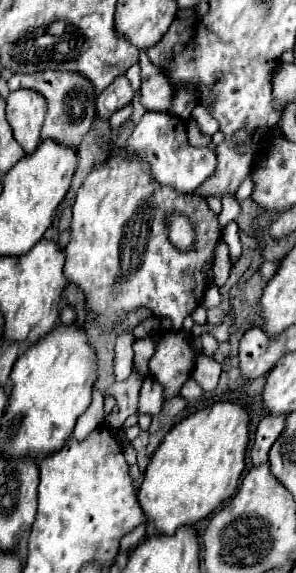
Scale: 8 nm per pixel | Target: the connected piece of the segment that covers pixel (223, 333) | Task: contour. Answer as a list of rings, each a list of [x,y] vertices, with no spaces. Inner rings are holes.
[[[230,314],[224,318],[224,322],[220,326],[212,326],[212,324],[206,324],[204,328],[208,328],[208,332],[218,340],[218,342],[226,342],[228,340],[228,328],[230,328]]]

